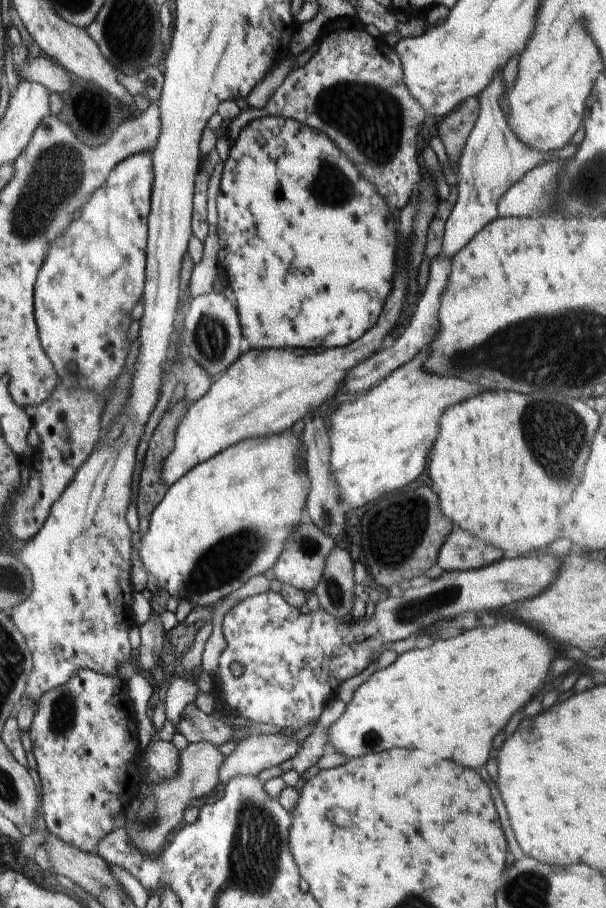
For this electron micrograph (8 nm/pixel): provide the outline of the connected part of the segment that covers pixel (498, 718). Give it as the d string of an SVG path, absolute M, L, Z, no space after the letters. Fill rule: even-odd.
M494 618L494 620L490 620L486 624L481 623L480 626L474 629L458 632L447 639L438 638L434 640L430 647L409 650L398 655L394 663L386 669L374 672L369 680L363 682L354 691L353 697L348 705L346 704L345 711L341 714L341 717L329 726L327 730L329 746L333 746L337 751L340 751L348 760L363 757L364 755L381 753L398 746L400 748L420 748L420 750L428 750L428 752L434 750L434 754L440 754L440 758L444 758L444 760L454 760L454 762L458 762L458 764L462 764L466 768L480 768L490 758L494 736L498 732L502 732L504 726L506 726L506 722L518 710L522 710L534 698L534 694L538 694L542 690L544 682L546 682L546 676L550 672L550 664L552 664L552 660L558 654L560 655L557 648L554 648L550 644L550 640L546 636L540 634L536 629L527 626L524 621L517 618L502 620L502 622L498 618Z

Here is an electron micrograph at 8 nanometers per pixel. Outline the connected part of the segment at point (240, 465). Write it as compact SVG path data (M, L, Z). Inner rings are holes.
M292 431L267 437L244 439L235 445L225 448L216 456L192 467L192 470L189 470L182 478L171 484L160 504L152 511L148 530L142 536L137 546L146 572L156 578L156 586L167 597L178 596L178 600L188 602L194 608L199 606L207 607L210 604L214 604L214 602L218 602L220 598L226 598L234 590L242 588L253 576L258 576L258 574L266 575L272 570L284 550L285 542L292 536L297 527L302 524L302 512L304 512L304 508L307 506L307 496L309 495L309 482L305 470L305 454L305 444L302 438L296 437Z

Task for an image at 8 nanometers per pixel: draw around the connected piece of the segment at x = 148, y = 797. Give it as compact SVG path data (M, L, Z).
M211 742L190 743L179 752L179 771L176 778L161 779L160 784L149 784L144 787L145 798L131 808L125 825L125 831L139 851L152 856L160 852L168 834L182 822L184 811L188 808L190 800L217 788L221 781L219 770L224 759L225 756L220 748Z

